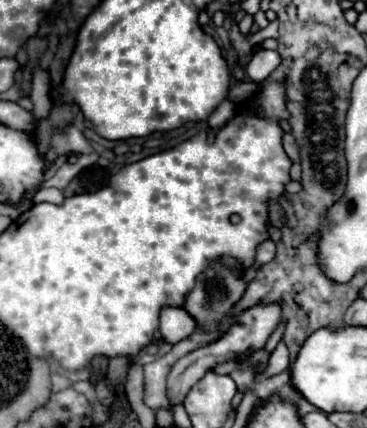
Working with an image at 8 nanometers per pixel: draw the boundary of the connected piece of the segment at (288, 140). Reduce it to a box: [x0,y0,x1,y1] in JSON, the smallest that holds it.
[282,132,300,162]

